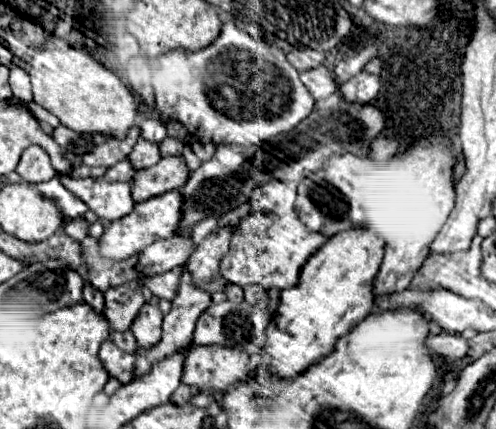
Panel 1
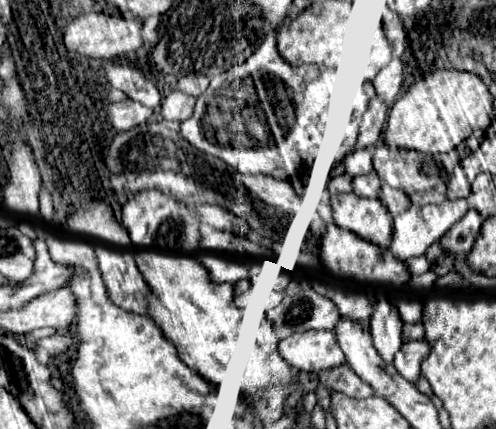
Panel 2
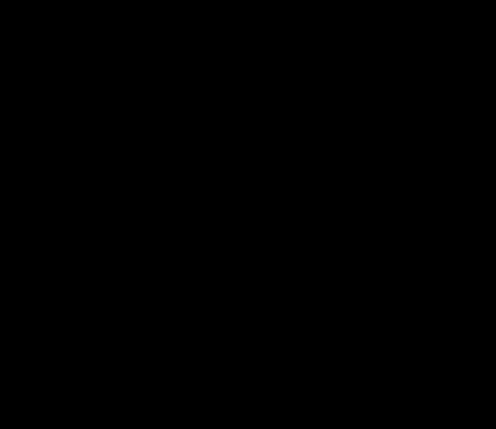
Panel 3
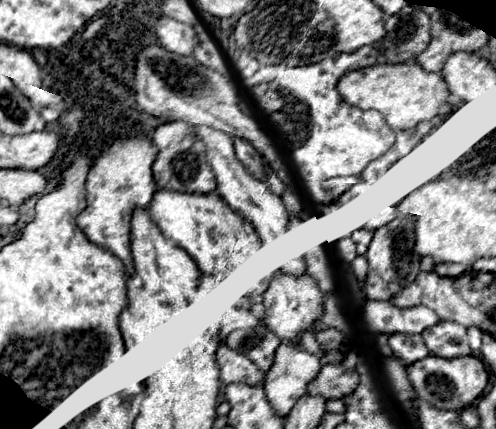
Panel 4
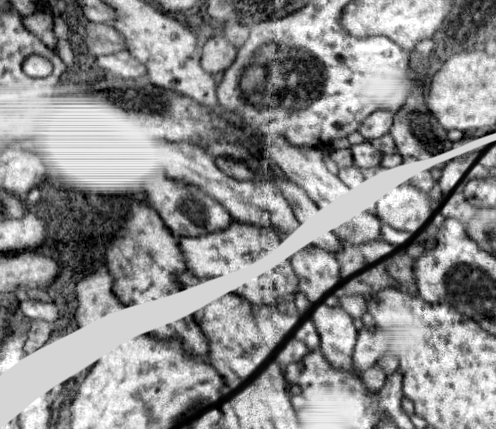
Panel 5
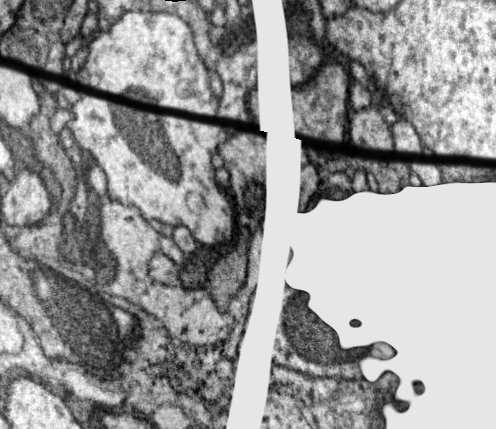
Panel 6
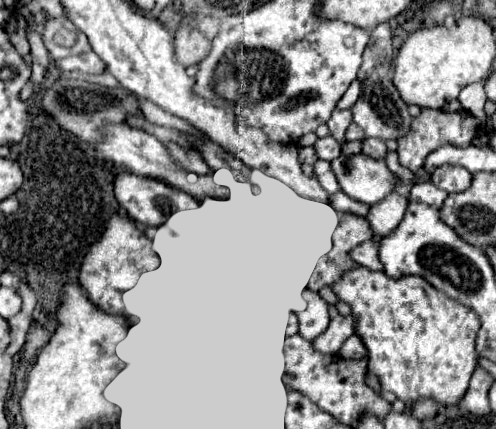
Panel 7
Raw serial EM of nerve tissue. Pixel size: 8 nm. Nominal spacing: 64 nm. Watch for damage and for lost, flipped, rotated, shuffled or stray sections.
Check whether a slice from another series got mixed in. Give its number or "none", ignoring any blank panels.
6

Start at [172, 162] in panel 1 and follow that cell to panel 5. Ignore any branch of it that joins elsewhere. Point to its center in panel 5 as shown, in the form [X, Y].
[402, 205]

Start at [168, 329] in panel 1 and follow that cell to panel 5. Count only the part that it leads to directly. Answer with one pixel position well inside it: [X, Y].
[317, 268]

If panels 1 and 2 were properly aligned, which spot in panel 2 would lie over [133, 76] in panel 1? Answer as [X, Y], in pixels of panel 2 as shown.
[382, 104]

